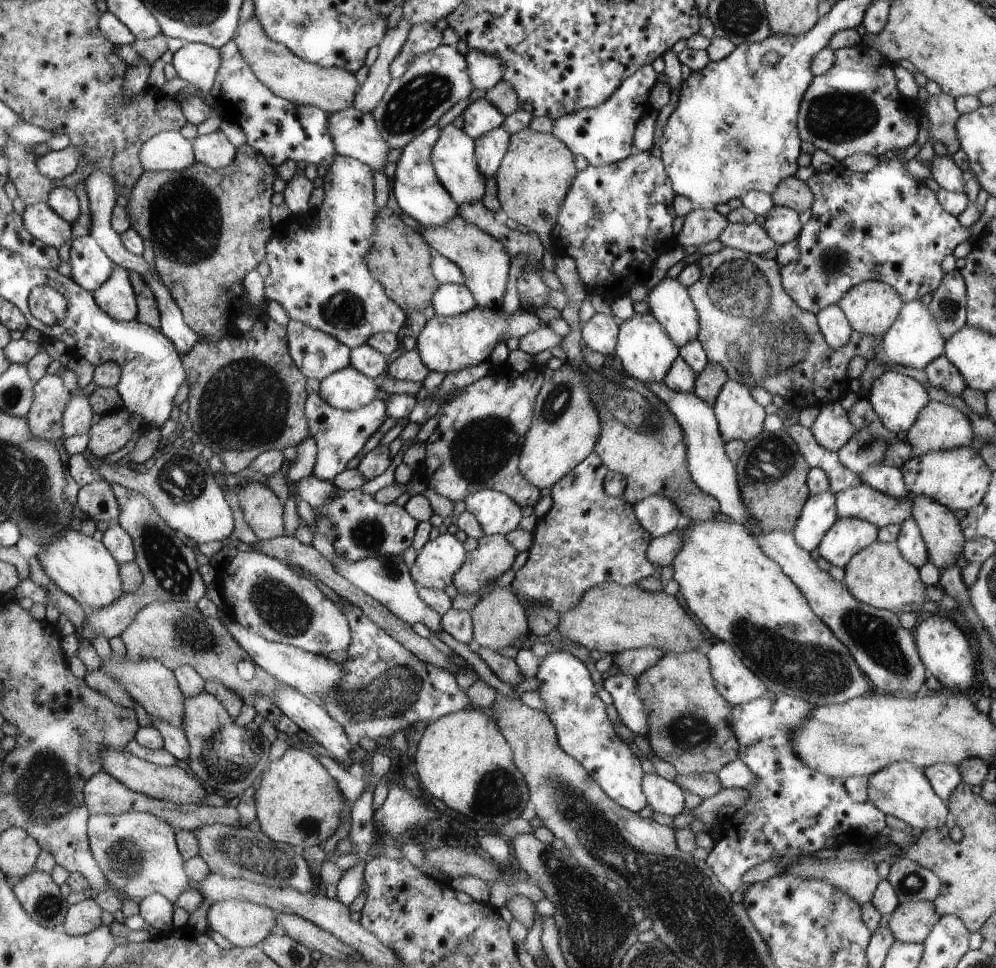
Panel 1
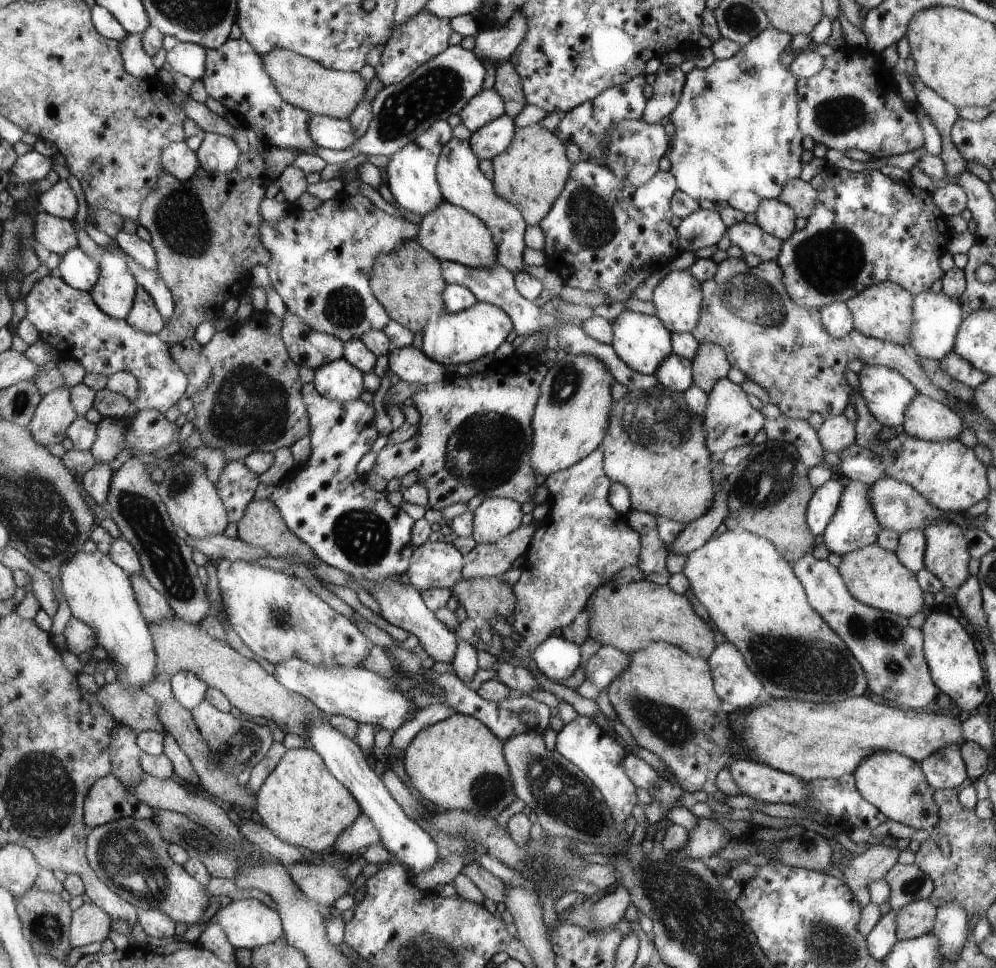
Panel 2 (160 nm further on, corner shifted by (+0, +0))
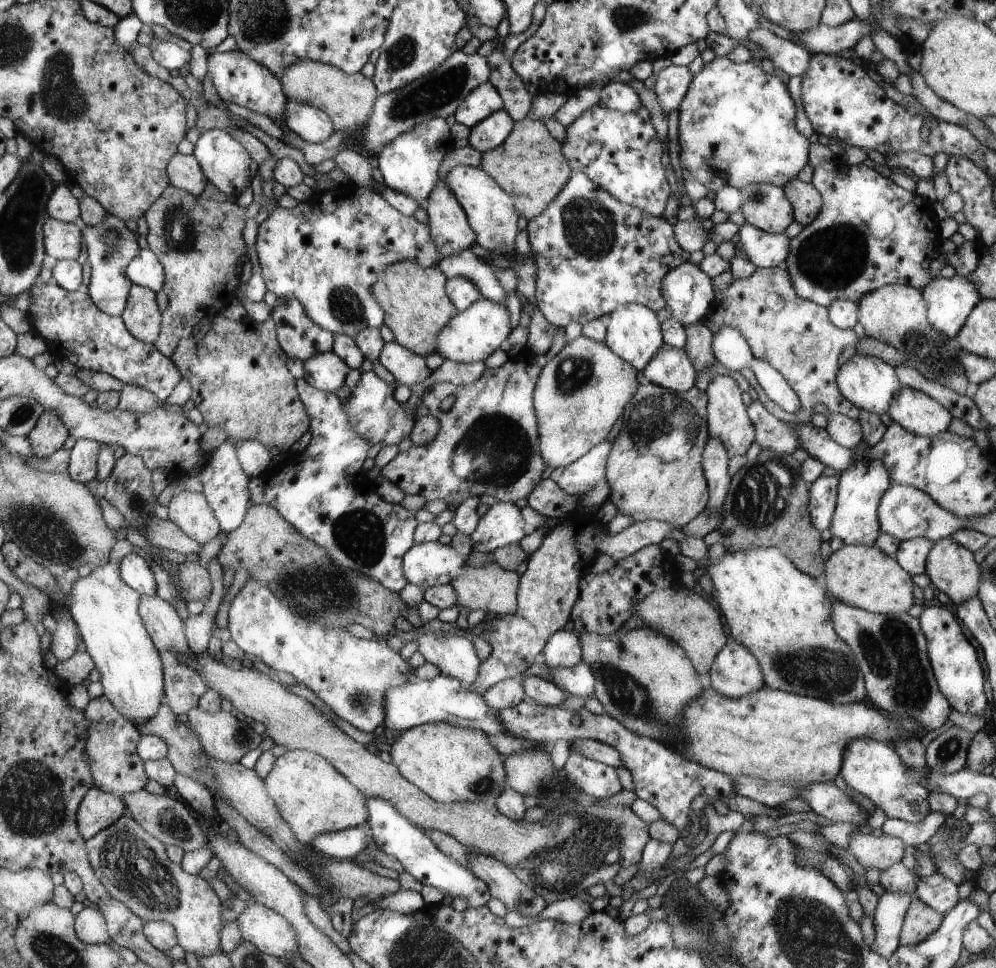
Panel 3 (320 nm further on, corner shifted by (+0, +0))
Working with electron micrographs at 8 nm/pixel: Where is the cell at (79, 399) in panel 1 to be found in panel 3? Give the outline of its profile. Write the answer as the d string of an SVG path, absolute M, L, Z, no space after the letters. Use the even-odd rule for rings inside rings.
M90 439L77 440L70 449L67 473L80 484L87 485L97 478L97 454L101 444Z

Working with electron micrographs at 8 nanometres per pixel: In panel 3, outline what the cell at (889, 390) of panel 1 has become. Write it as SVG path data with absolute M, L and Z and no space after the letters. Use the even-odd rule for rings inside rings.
M856 352L846 363L839 366L836 384L844 398L847 398L856 408L864 409L881 415L887 412L889 402L897 390L903 387L897 377L895 368L880 358L866 357Z

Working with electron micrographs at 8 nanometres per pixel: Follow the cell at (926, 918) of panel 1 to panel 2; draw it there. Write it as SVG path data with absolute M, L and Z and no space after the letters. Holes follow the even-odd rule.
M929 899L911 902L897 911L897 937L913 939L932 933L937 906Z

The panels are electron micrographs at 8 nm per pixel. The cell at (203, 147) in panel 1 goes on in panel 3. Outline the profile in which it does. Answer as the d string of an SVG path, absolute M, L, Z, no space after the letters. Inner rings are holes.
M210 129L202 133L194 145L193 157L198 161L206 180L219 191L233 197L239 197L248 185L250 179L251 155L243 143L240 143L224 129Z

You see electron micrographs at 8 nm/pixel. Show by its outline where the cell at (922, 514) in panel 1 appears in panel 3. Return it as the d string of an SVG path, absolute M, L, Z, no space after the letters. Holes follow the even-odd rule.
M950 537L936 541L926 559L925 575L930 579L930 586L936 592L944 592L954 604L962 605L976 597L980 588L980 565L974 559L974 553L960 546Z

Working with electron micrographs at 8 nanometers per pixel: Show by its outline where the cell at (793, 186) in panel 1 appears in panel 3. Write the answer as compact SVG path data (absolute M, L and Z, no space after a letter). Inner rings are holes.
M798 176L783 186L793 208L796 222L806 226L818 216L823 205L821 194L811 182L804 182Z

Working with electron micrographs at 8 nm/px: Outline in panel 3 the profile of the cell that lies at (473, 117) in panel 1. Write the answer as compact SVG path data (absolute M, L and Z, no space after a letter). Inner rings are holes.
M488 80L468 94L454 113L454 118L460 124L472 128L502 108L503 100L494 85Z

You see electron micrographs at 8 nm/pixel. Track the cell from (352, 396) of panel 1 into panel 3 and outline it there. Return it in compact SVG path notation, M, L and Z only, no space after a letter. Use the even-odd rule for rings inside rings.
M334 350L313 354L303 361L303 378L317 389L336 392L342 386L351 367Z

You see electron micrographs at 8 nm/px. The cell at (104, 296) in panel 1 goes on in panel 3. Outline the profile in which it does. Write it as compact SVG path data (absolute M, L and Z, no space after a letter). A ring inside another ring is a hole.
M106 213L105 219L100 224L84 225L83 240L86 244L86 250L89 253L89 262L91 264L90 283L86 291L91 297L91 301L95 303L101 311L107 312L110 316L120 317L126 312L127 301L130 298L130 290L133 285L130 279L124 274L124 269L133 258L138 256L140 246L138 246L138 238L134 232L130 232L124 224L124 220L116 215ZM114 231L119 236L119 242L114 248L106 244L105 236Z

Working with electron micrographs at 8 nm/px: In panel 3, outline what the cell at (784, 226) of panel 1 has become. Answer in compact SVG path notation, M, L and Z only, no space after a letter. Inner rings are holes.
M757 182L740 189L746 200L740 207L745 222L767 233L784 233L795 220L793 208L783 187Z

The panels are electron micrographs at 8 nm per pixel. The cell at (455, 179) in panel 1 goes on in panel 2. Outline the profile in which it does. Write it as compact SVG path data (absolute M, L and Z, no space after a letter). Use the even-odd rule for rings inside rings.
M451 138L442 150L438 160L438 181L442 188L444 200L454 203L456 206L464 207L483 222L494 235L497 246L497 263L505 266L510 272L524 271L524 260L522 252L526 248L524 243L524 231L527 221L516 205L507 202L495 190L493 182L480 171L478 167L479 158L471 149L471 143L458 138Z

